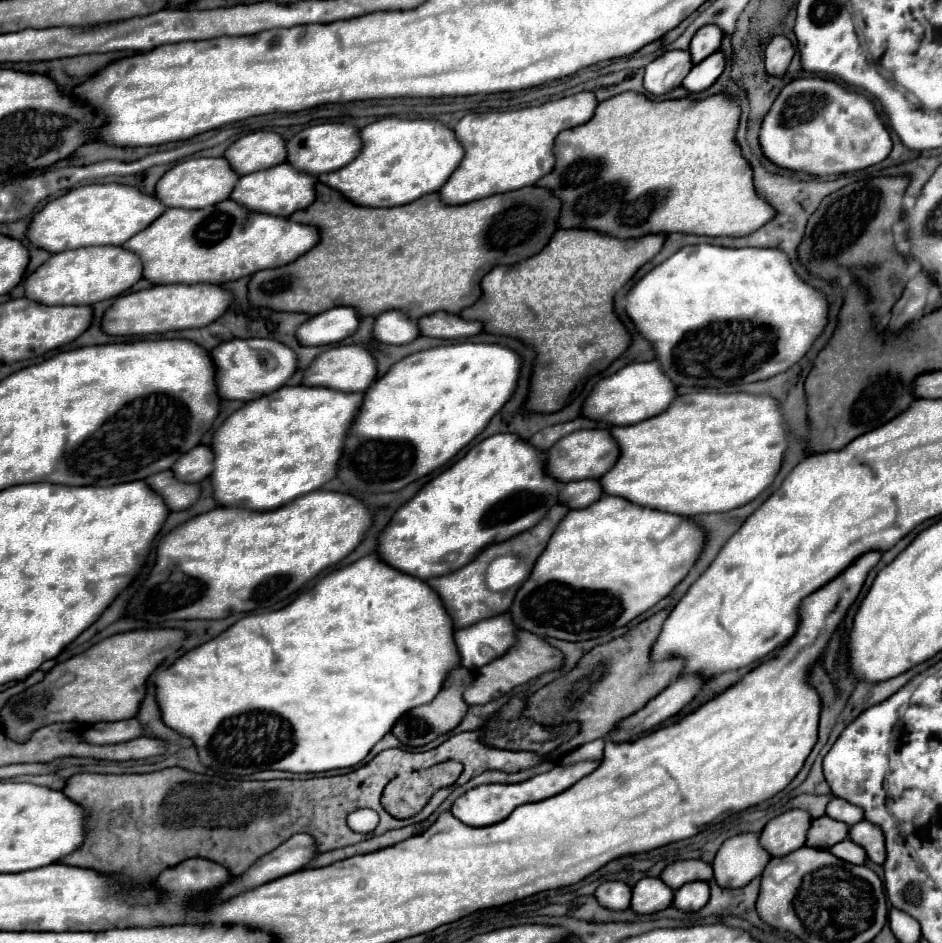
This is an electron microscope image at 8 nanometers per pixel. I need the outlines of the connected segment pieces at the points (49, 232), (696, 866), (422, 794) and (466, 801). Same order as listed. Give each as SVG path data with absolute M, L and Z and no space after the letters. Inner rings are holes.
M88 184L66 192L64 196L48 202L32 220L28 238L38 248L48 252L74 250L80 246L108 246L124 244L156 218L164 214L166 206L154 194L144 194L134 186L124 184Z
M678 860L678 862L672 862L668 864L660 878L672 888L680 888L682 884L686 882L694 882L694 880L712 880L714 876L714 870L712 870L712 864L704 862L704 860Z
M454 762L436 764L422 772L414 772L416 778L394 778L382 792L382 806L394 818L416 816L434 792L452 786L460 776Z
M586 762L586 764L572 764L572 766L554 766L550 772L534 776L534 778L530 778L526 782L520 782L520 784L482 784L482 786L476 786L476 788L464 792L452 804L452 814L460 822L464 822L468 826L476 826L476 828L498 824L502 820L506 820L512 814L512 810L516 810L522 804L540 802L540 800L546 800L550 796L556 796L556 794L564 792L566 788L576 784L580 778L588 776L590 772L594 772L598 768L598 764L600 762Z

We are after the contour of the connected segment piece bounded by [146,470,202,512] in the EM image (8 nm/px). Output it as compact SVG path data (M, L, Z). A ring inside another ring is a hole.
M172 470L158 472L156 476L148 476L146 482L166 500L166 504L172 512L190 508L192 504L196 504L196 500L200 498L200 492L202 492L200 484L188 484L188 482L176 480Z

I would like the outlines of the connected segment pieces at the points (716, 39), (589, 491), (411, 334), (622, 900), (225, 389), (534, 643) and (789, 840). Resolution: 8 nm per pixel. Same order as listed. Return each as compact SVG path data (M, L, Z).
M708 24L708 26L702 26L692 42L690 42L690 54L692 54L692 62L698 64L702 62L706 56L710 56L712 52L716 52L720 48L720 42L722 42L722 36L724 32L716 26L716 24Z
M578 480L572 484L564 484L560 490L560 502L568 504L570 508L586 508L600 500L604 494L602 484L598 480Z
M388 310L376 318L374 336L386 344L408 344L420 336L420 328L404 312Z
M602 882L594 896L600 900L600 904L604 904L606 908L612 910L624 910L630 906L630 898L632 898L632 890L624 884L624 882Z
M268 338L230 340L214 348L212 354L216 360L218 394L224 400L256 400L276 388L282 388L298 366L298 358L292 348Z
M518 632L518 642L516 642L516 648L512 648L512 652L504 654L500 660L494 660L492 664L484 666L478 670L478 676L474 680L474 684L464 692L464 700L474 706L474 704L488 704L492 702L494 698L500 698L504 694L508 694L512 688L516 686L522 686L550 670L556 670L558 664L562 664L564 660L564 654L550 646L548 642L544 642L540 636L532 636L532 632Z
M786 810L764 826L760 834L762 844L764 848L768 848L768 852L772 852L772 856L784 856L788 852L794 852L796 848L802 848L806 844L810 824L812 816L808 816L806 810Z

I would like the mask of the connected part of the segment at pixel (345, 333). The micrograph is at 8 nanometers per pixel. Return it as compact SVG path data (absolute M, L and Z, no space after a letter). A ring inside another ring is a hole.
M338 306L312 316L298 328L298 340L304 346L334 344L352 336L360 326L360 314L352 306Z

